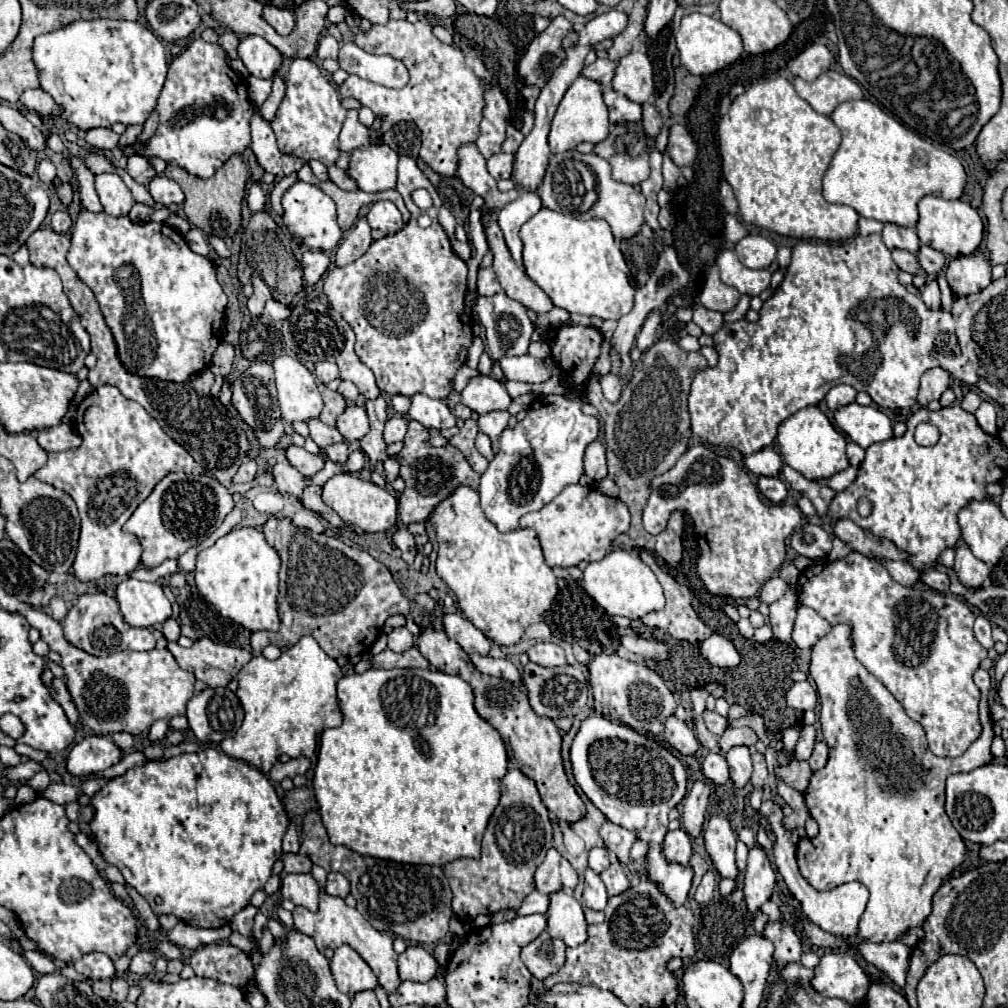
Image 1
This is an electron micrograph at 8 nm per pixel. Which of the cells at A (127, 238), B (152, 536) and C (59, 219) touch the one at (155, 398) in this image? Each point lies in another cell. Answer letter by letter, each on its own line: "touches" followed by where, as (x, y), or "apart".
A: touches (112, 332)
B: touches (216, 479)
C: touches (58, 232)

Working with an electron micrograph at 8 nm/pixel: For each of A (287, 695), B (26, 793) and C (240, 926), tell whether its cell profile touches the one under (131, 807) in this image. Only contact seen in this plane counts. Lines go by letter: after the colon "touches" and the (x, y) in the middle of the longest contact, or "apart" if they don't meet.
A: touches (243, 760)
B: apart
C: touches (237, 913)

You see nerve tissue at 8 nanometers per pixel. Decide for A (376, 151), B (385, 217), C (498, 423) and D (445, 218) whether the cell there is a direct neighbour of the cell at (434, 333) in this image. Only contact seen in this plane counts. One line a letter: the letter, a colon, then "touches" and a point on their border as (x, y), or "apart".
A: touches (396, 171)
B: touches (398, 230)
C: apart
D: touches (443, 229)

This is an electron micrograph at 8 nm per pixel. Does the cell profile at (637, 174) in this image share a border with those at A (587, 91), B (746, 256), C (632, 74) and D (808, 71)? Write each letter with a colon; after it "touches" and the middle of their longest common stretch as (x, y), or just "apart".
A: touches (606, 136)
B: apart
C: apart
D: apart

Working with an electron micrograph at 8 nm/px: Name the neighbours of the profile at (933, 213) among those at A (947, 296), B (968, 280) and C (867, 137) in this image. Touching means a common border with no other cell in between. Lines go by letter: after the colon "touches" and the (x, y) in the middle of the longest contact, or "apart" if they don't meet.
A: apart
B: touches (961, 255)
C: touches (930, 195)

